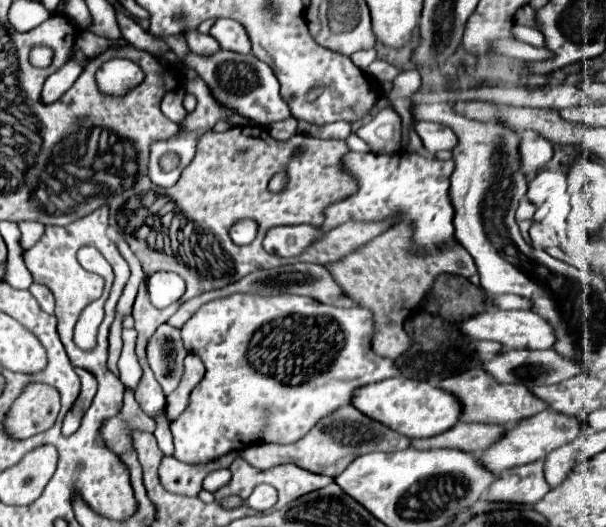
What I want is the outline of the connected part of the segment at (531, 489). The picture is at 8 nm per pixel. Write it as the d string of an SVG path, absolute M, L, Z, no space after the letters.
M544 461L528 463L524 467L512 467L500 475L496 483L488 489L486 501L490 503L520 503L534 505L548 491L548 483L542 471Z

